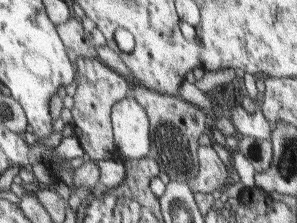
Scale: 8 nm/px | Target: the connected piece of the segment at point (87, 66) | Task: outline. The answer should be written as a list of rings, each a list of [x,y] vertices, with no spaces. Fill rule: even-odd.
[[[79,56],[76,61],[77,91],[73,96],[75,105],[71,109],[76,139],[83,147],[84,153],[96,162],[118,160],[111,113],[113,105],[130,94],[133,83],[92,56]]]

